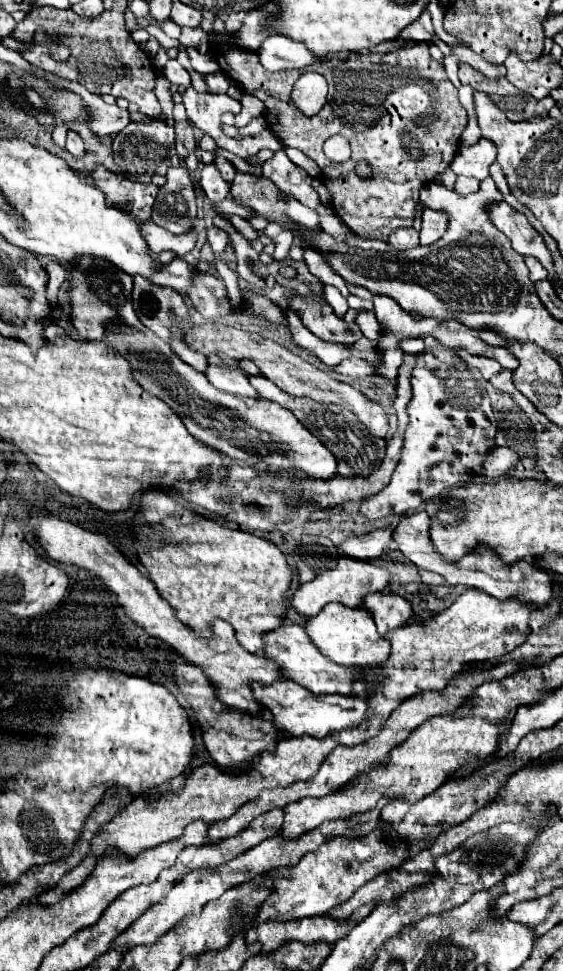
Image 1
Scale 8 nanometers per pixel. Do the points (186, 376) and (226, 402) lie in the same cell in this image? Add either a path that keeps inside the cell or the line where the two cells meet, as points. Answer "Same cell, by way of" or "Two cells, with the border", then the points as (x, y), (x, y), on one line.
Same cell, by way of (206, 394)

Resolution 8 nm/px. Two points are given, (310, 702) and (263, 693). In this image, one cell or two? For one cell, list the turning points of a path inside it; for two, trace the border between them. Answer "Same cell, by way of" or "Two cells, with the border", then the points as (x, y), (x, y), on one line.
Same cell, by way of (297, 703)

